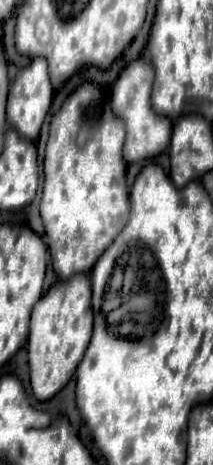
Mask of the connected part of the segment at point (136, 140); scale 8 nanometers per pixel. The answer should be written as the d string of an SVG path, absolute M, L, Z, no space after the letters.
M144 59L132 61L120 73L120 77L112 89L112 111L118 119L124 121L124 127L126 127L126 143L124 143L122 155L128 165L158 157L160 153L166 151L166 147L170 143L174 123L170 119L160 119L160 115L156 115L152 111L152 103L148 99L150 93L152 93L152 65L146 63Z

